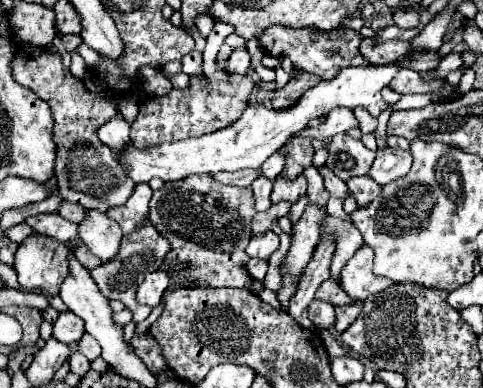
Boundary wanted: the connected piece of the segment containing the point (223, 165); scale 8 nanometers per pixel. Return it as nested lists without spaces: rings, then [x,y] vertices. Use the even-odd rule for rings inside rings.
[[[388,63],[388,65],[366,65],[366,67],[342,67],[340,73],[334,79],[322,79],[316,87],[308,89],[292,107],[286,109],[270,109],[264,107],[262,103],[250,103],[242,117],[234,121],[232,125],[202,135],[194,139],[184,139],[184,141],[174,141],[174,143],[162,143],[154,147],[134,147],[128,143],[124,149],[114,151],[114,157],[118,159],[120,167],[124,167],[126,175],[134,183],[148,183],[154,177],[160,177],[162,181],[178,181],[188,175],[202,175],[202,173],[216,173],[216,171],[238,171],[246,167],[260,169],[260,165],[274,153],[278,151],[292,135],[302,131],[312,119],[318,119],[322,115],[328,115],[336,107],[364,107],[372,117],[378,117],[382,109],[408,110],[425,107],[433,102],[444,88],[452,86],[445,82],[445,85],[436,92],[429,94],[409,94],[405,95],[405,100],[399,104],[388,104],[380,91],[386,87],[396,73],[400,71],[398,63]]]

